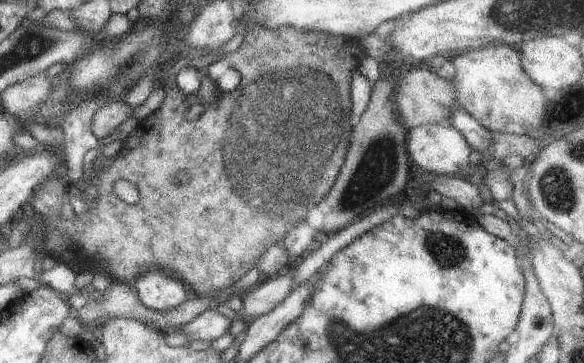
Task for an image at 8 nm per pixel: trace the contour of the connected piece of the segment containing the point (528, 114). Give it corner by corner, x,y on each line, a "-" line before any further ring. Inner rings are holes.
504,43
486,44
484,47
471,49
461,54
452,54
450,60
455,67
451,80
454,85
454,101
484,129
525,136
531,130
542,127
544,112
550,106
550,102
544,96
542,87
536,86
536,83
532,83
524,75
517,46
512,47

